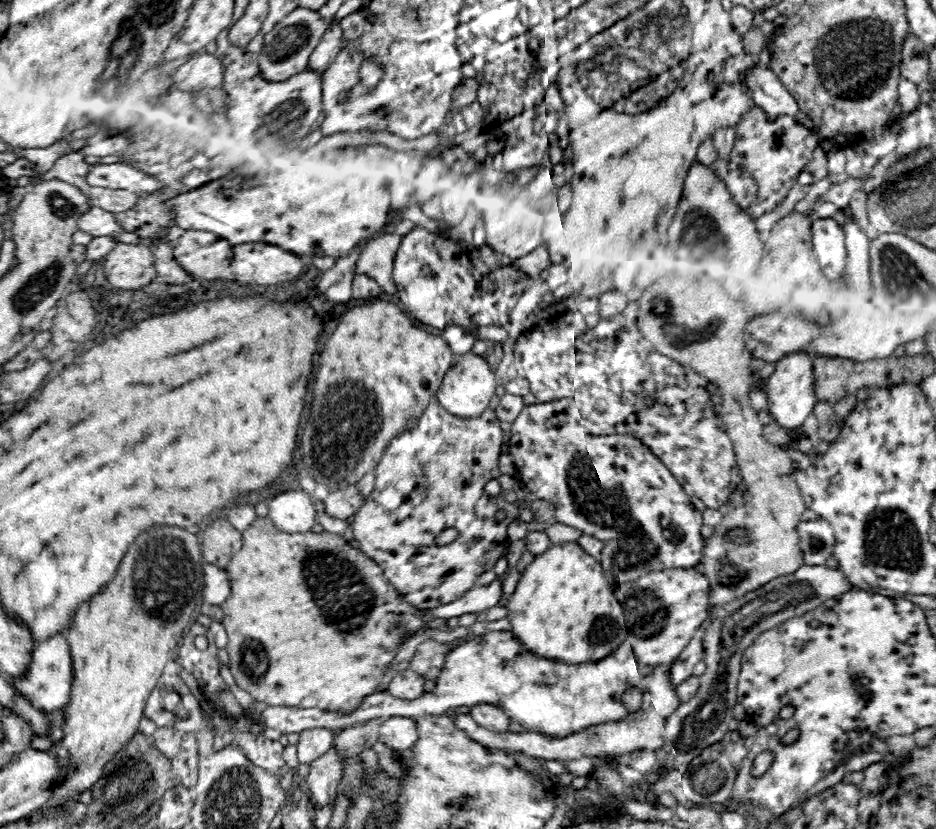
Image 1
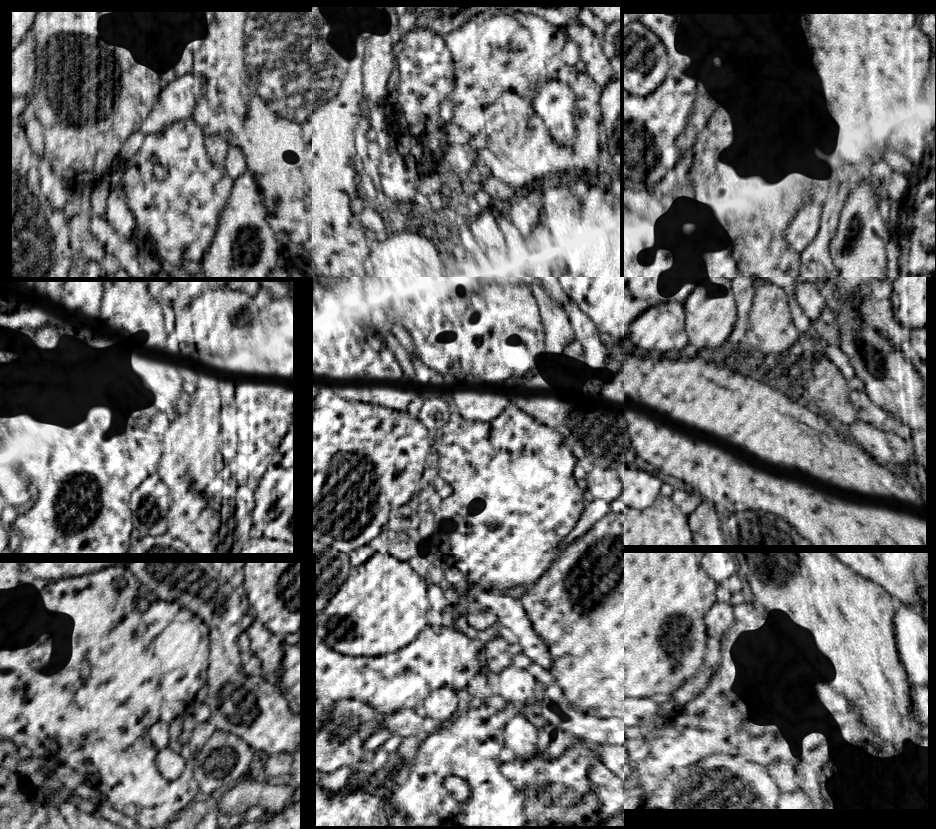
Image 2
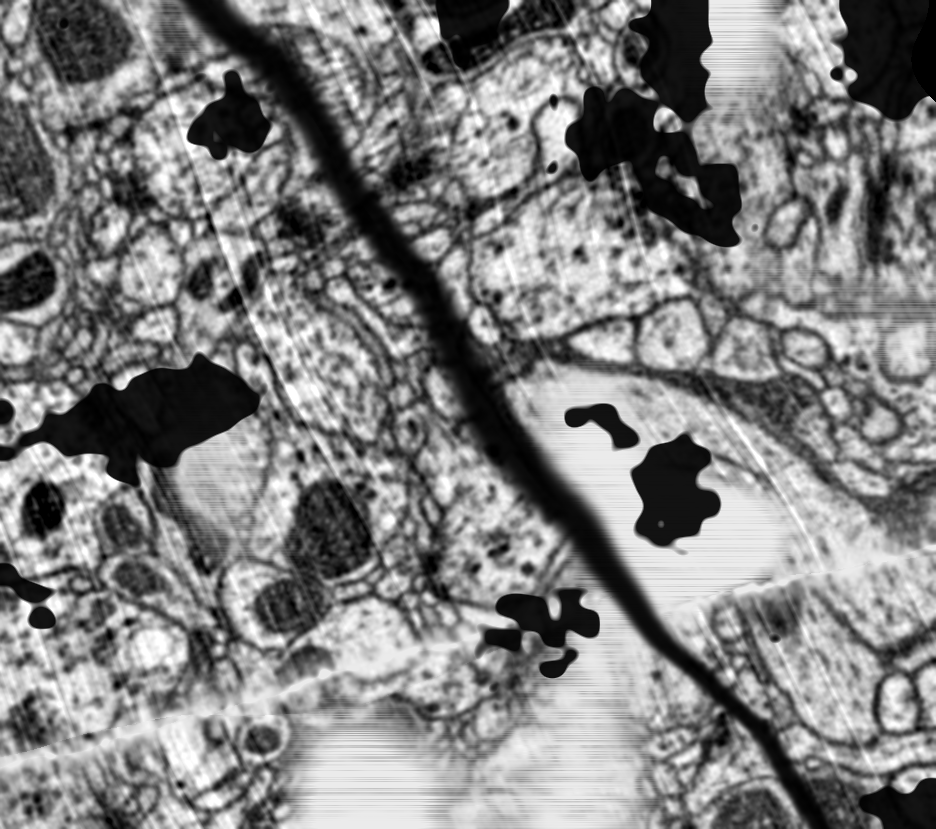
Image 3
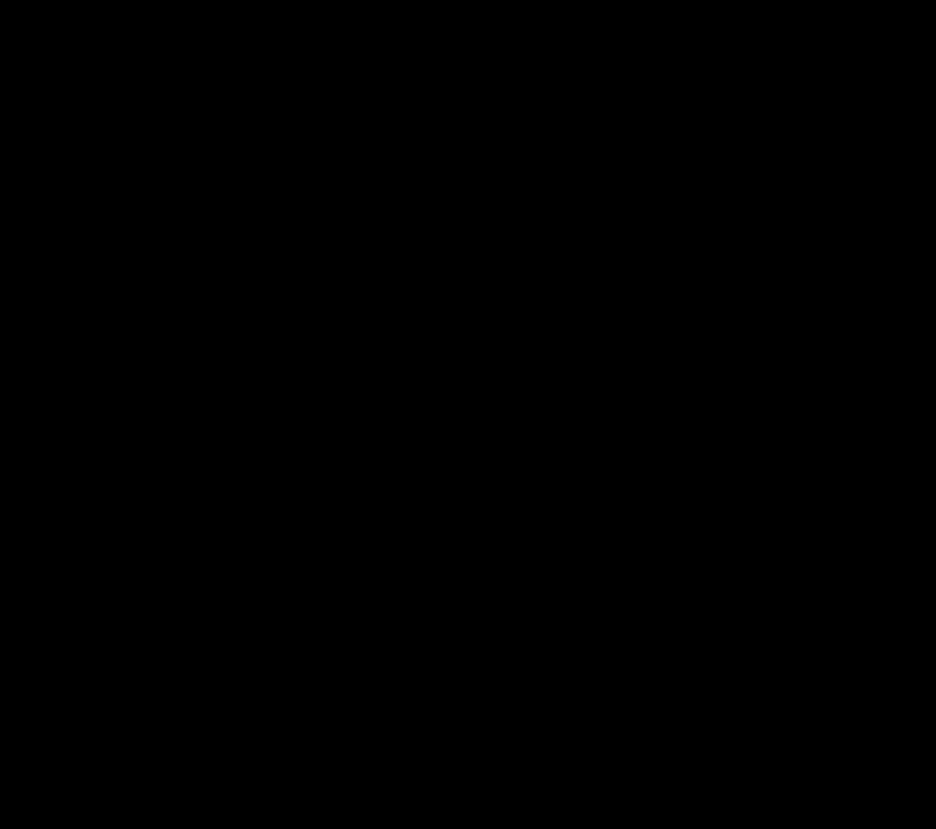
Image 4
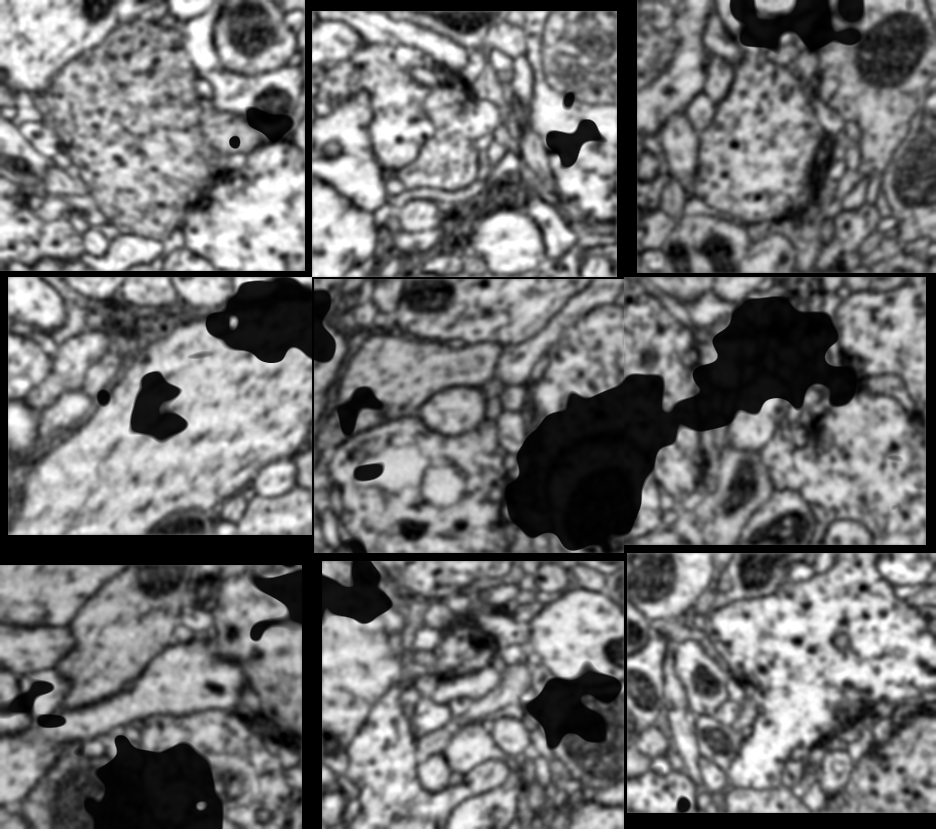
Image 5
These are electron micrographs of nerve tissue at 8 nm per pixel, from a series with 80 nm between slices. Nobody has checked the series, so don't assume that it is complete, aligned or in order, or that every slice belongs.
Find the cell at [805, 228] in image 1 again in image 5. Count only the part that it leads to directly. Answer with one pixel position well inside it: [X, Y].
[770, 263]

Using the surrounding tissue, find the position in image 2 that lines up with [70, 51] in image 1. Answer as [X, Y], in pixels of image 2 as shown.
[844, 21]

